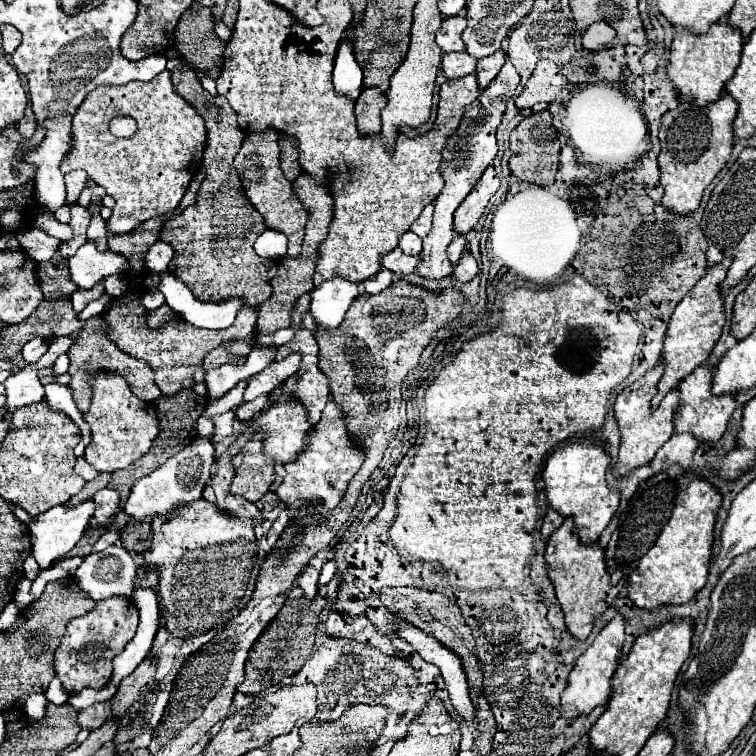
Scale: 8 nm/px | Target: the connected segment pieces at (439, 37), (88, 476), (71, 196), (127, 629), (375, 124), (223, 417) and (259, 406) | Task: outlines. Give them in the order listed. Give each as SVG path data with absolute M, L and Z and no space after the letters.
M456 16L456 18L444 18L440 30L436 32L436 44L440 50L446 52L462 52L464 42L462 42L462 32L466 28L466 18Z
M78 458L74 470L76 470L76 474L80 474L84 480L94 480L94 478L98 476L98 472L96 472L84 458Z
M74 170L66 174L66 206L74 206L78 202L80 192L84 190L88 174L84 170Z
M122 596L100 600L88 614L72 618L72 622L68 622L60 646L56 648L56 660L54 660L54 670L62 680L64 688L70 694L82 688L104 688L112 676L112 658L120 654L132 640L136 626L138 626L138 610L132 598Z
M364 88L356 100L356 120L360 134L378 134L380 132L380 110L386 106L386 92L378 88Z
M234 410L212 416L212 422L214 422L214 438L216 440L230 436L232 434L232 422L234 422Z
M260 396L260 398L252 400L252 402L244 402L244 404L238 406L238 410L236 410L236 418L238 418L240 422L248 422L248 420L256 418L254 414L260 414L260 412L266 408L266 404L268 404L268 396Z

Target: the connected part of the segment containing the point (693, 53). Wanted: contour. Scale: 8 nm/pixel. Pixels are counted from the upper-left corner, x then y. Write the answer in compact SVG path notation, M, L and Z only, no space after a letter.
M716 22L716 26L712 26L712 30L708 30L708 34L700 38L692 38L692 34L684 34L684 30L678 30L670 46L670 62L666 66L666 74L672 80L680 100L694 102L696 106L708 106L716 102L724 92L724 84L738 66L742 46L742 34L726 22Z

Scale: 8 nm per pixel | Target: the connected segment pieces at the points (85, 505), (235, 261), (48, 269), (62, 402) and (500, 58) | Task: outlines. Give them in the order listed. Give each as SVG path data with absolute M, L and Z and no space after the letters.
M89 499L78 506L72 506L72 508L66 508L66 506L54 506L50 508L48 512L36 516L36 518L30 518L25 510L12 506L12 512L16 514L16 518L20 518L22 522L28 526L30 530L30 538L32 538L32 552L36 556L36 562L38 566L44 570L44 568L50 568L54 562L66 558L66 554L78 544L78 540L82 538L86 526L89 526L89 519L93 516L95 510L94 502Z
M174 68L172 78L176 92L204 118L208 144L202 158L206 180L198 190L196 202L188 206L182 216L168 220L160 234L160 240L174 248L168 270L182 278L192 294L204 302L224 302L226 298L238 296L250 306L260 306L272 292L270 280L276 276L278 262L264 262L264 258L254 252L254 242L266 226L260 214L250 206L232 166L242 146L244 132L236 126L236 112L228 106L226 98L208 94L190 68Z
M58 252L50 262L38 264L38 274L40 274L40 286L44 292L44 298L48 298L48 300L70 300L76 286L70 282L68 264L64 258L60 258Z
M50 384L50 386L46 386L46 396L44 398L48 400L52 410L66 412L76 422L76 426L82 430L82 440L76 446L76 456L84 456L86 446L92 442L92 432L90 432L90 426L84 422L82 412L76 408L76 402L74 402L74 396L72 396L72 388L70 386Z
M498 50L496 54L478 60L476 80L478 80L480 90L484 90L484 88L496 78L496 74L500 72L500 68L502 68L502 64L504 64L504 56L506 56L506 52L504 52L504 50Z

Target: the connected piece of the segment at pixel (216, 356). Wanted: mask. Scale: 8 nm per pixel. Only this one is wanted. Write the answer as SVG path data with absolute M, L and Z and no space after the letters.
M224 342L216 350L208 352L206 358L204 358L204 370L212 370L212 368L218 368L222 364L238 364L238 366L242 366L246 362L246 356L234 356L232 352L228 352L230 344L232 342Z

